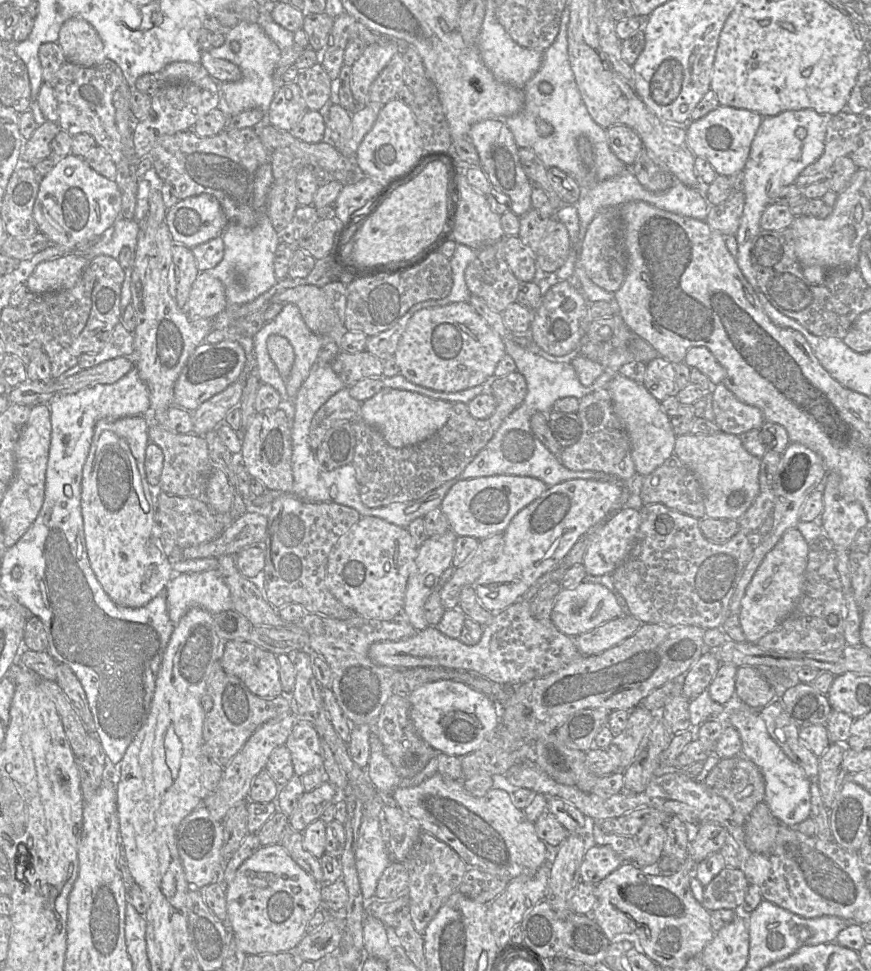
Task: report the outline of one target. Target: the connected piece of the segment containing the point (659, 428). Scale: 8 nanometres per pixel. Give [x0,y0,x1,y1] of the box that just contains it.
[606,373,676,476]

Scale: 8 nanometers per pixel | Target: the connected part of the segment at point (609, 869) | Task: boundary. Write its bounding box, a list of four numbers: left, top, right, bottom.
[580,844,625,884]

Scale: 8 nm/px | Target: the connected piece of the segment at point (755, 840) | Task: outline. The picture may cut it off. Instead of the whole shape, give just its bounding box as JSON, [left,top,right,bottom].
[745,801,779,853]

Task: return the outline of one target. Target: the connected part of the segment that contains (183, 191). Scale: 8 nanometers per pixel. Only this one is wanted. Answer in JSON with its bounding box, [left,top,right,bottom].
[150,128,270,228]

